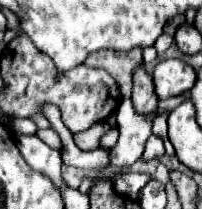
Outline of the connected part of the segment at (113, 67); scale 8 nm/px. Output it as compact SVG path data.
M134 48L130 52L118 52L118 50L98 50L92 52L86 62L86 66L96 66L96 68L104 68L106 72L110 72L110 76L114 76L114 80L120 84L122 90L122 98L130 96L130 76L132 76L132 68L136 68L138 64L142 64L142 50Z

